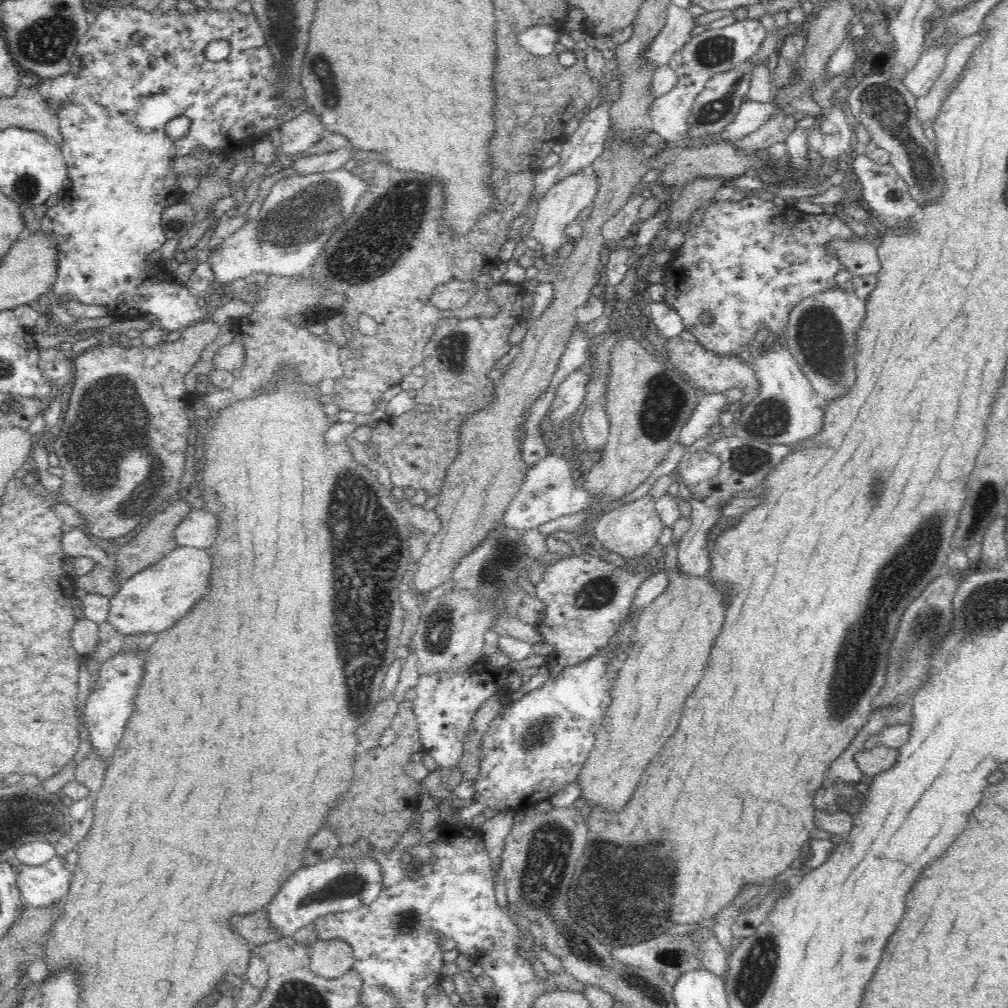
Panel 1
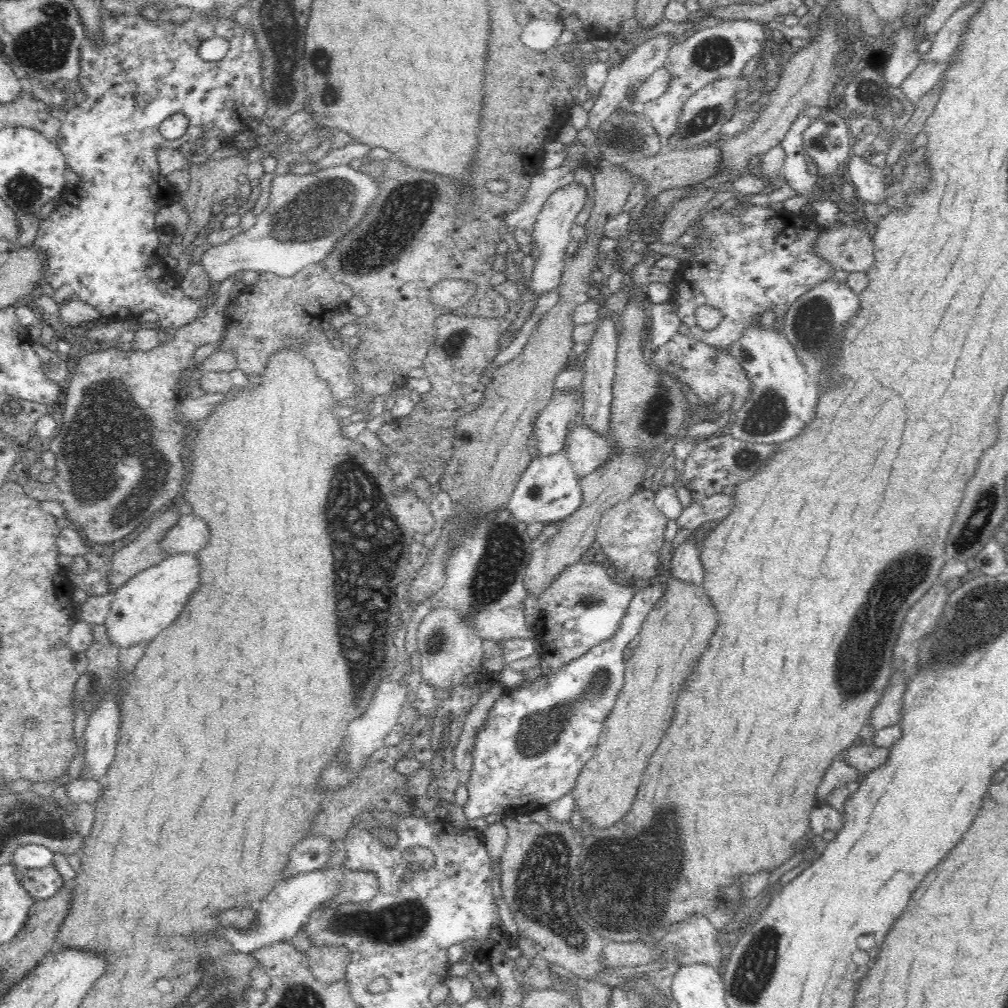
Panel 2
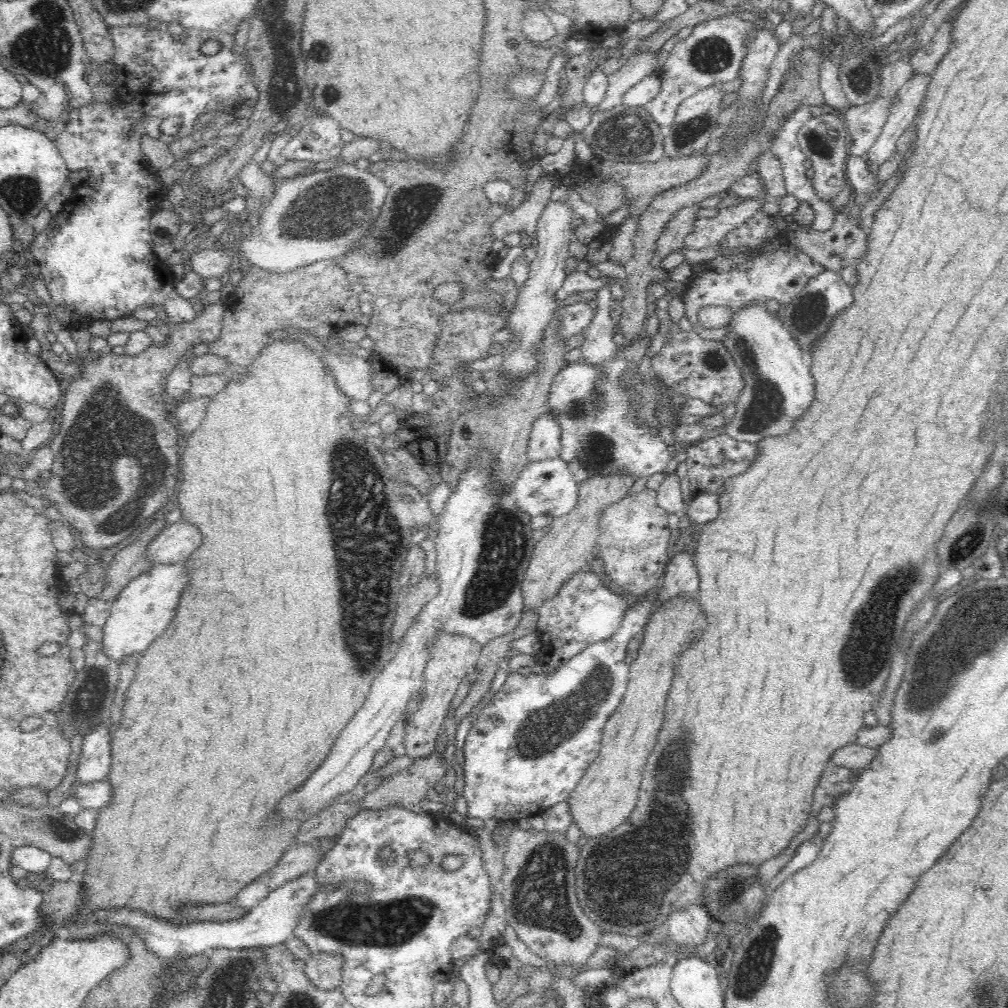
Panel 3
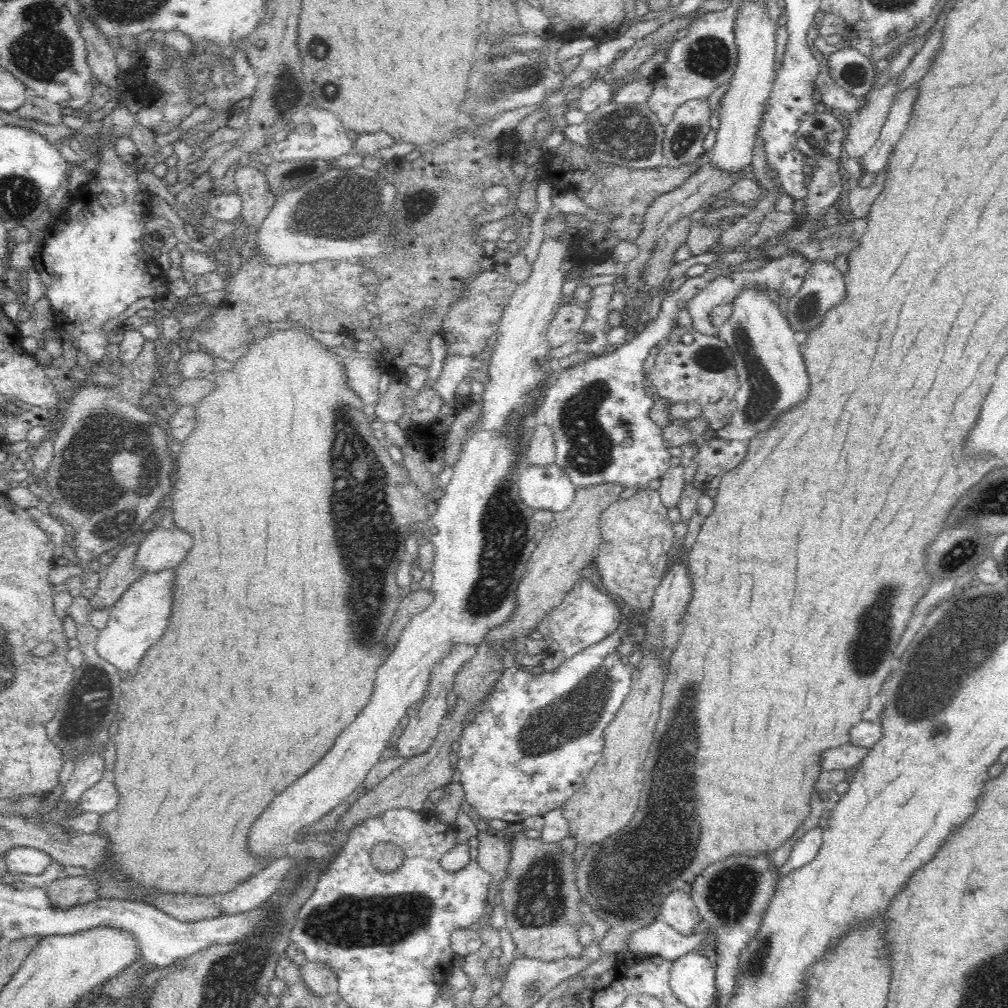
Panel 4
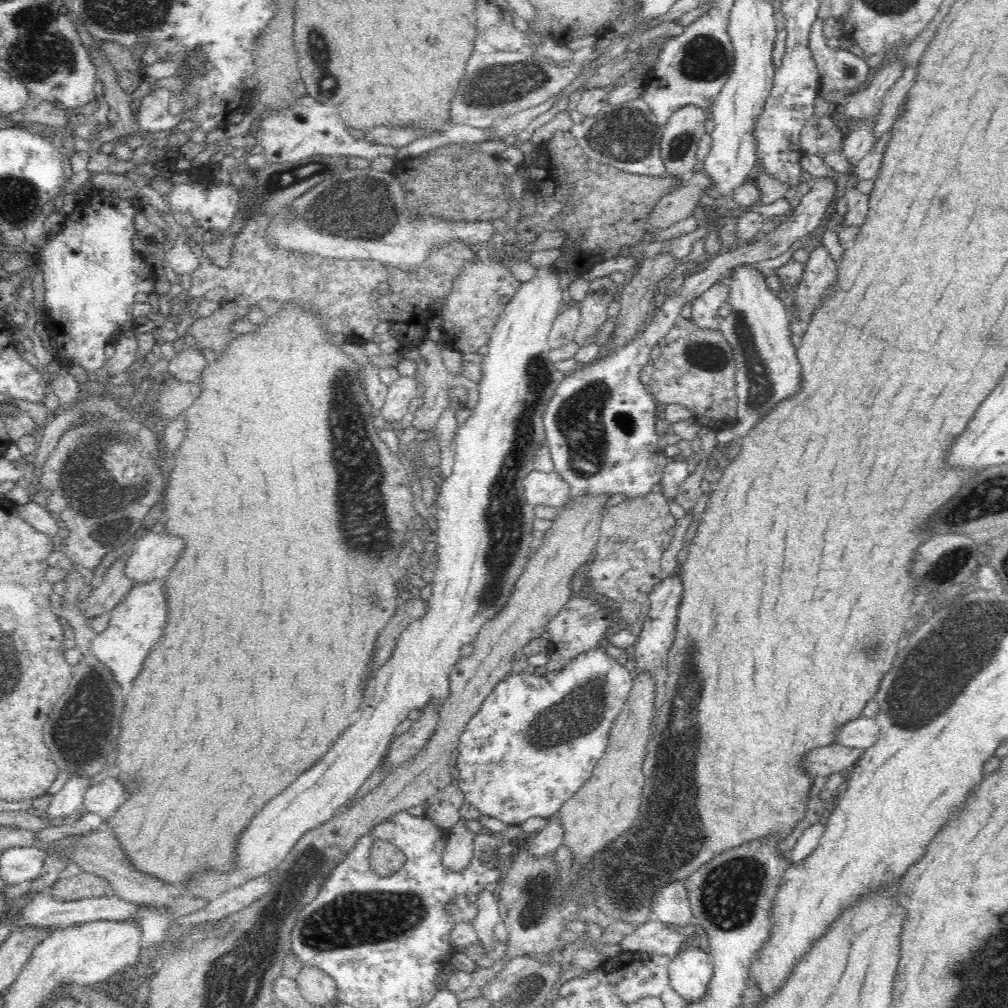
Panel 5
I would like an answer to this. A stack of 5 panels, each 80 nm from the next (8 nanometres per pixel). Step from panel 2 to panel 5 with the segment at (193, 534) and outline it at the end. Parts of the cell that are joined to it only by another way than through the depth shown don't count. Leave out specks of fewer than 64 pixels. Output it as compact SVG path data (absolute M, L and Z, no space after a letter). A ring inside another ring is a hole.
M143 530L128 546L129 557L124 567L124 574L131 578L135 585L138 585L168 576L168 572L174 568L178 556L184 550L184 540L178 536L168 536L168 534L164 534L164 531L162 534L158 534Z

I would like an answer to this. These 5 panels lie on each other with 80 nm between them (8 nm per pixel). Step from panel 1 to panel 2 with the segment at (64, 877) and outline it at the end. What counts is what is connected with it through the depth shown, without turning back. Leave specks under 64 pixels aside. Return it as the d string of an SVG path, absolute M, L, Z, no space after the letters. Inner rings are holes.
M53 864L42 869L20 870L19 878L21 885L34 897L34 902L54 896L61 886L69 883L58 874Z

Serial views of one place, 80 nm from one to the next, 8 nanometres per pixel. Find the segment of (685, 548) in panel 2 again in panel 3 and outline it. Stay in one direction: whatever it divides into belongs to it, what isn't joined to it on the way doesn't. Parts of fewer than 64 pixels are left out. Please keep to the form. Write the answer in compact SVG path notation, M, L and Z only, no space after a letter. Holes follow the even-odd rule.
M687 551L674 555L665 567L665 575L656 592L657 605L676 596L692 598L692 594L698 590L698 584L700 577L693 555Z

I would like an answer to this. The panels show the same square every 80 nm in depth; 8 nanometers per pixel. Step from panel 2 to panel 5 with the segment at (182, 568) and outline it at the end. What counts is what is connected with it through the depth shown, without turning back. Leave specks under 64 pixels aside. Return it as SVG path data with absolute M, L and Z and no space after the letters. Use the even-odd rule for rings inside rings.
M150 580L135 585L124 600L111 611L109 627L98 633L91 642L92 655L112 672L116 682L130 684L142 670L150 648L160 640L166 626L168 604L162 590L162 580Z

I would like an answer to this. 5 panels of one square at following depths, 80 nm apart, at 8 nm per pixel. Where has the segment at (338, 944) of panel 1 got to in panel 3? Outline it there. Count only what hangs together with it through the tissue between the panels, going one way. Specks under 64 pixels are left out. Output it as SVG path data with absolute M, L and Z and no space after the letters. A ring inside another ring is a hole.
M341 954L311 955L305 961L304 972L308 980L320 990L334 990L339 988L342 978L343 956Z

